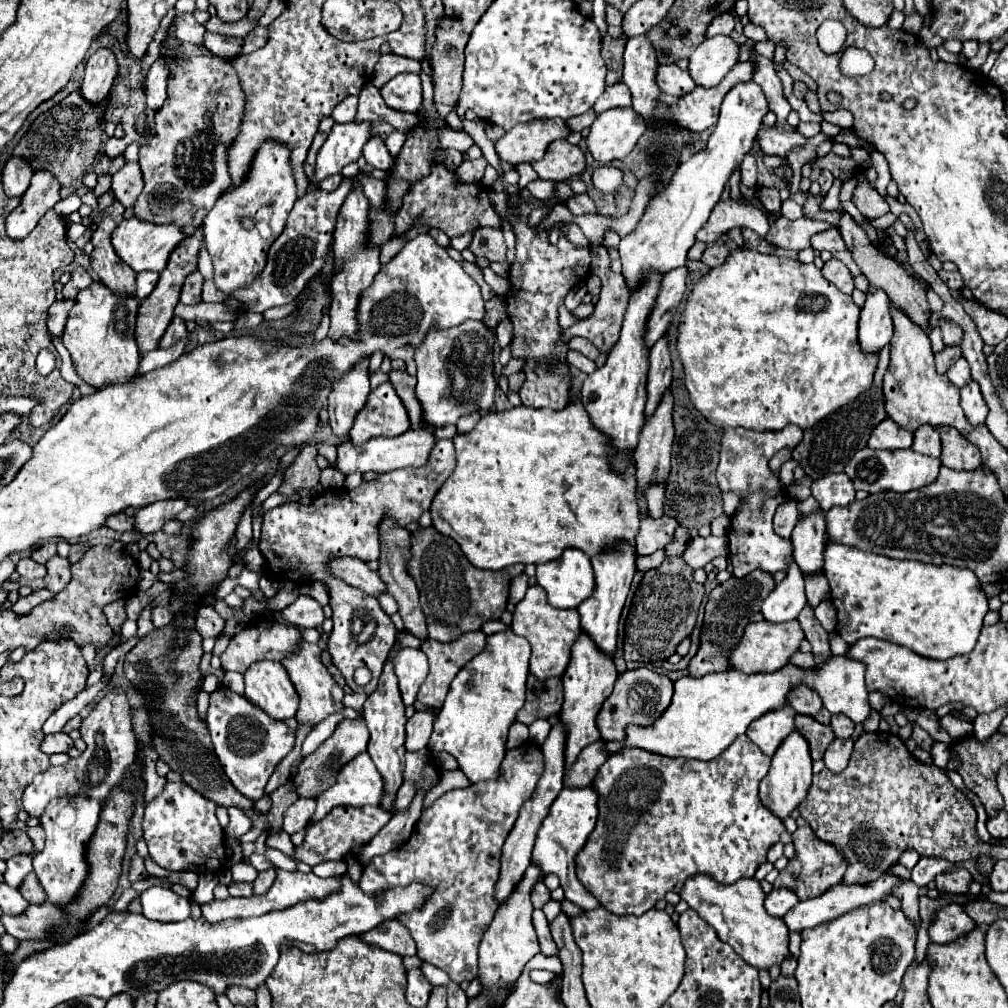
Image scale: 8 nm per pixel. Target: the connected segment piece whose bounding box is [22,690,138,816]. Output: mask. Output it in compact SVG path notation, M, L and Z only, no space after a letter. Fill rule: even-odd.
M122 690L108 692L96 704L92 714L82 720L80 732L82 732L82 740L88 744L82 756L68 760L64 766L52 766L46 772L38 774L32 780L32 784L24 790L24 796L22 796L24 810L30 816L42 816L48 802L54 798L86 796L86 798L96 798L98 802L106 802L112 788L128 782L130 766L136 760L138 742L132 732L130 720L132 718L130 718L130 706L128 706L126 694Z

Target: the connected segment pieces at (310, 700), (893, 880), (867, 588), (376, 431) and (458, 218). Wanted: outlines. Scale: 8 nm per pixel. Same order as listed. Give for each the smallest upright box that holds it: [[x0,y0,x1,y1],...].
[[282,642,344,728],[782,874,904,930],[824,542,988,660],[350,382,410,446],[394,164,502,238]]

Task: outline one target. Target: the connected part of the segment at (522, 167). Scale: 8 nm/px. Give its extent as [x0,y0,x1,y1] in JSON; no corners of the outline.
[516,162,538,191]

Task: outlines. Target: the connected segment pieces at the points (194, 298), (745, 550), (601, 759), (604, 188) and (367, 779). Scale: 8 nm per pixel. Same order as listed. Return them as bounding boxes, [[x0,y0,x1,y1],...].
[[180,272,204,304],[718,426,802,578],[564,740,608,786],[592,168,624,194],[292,752,386,846]]

